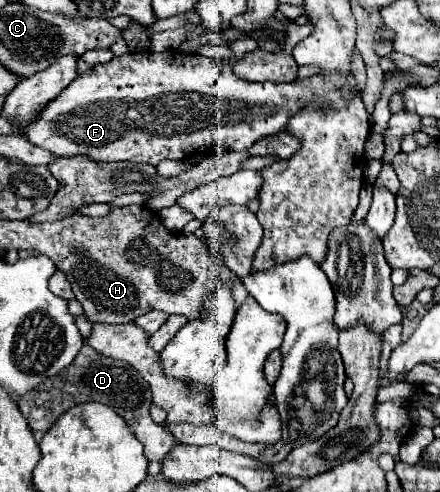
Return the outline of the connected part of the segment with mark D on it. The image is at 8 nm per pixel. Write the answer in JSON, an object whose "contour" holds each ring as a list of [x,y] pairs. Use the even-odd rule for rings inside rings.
{"contour":[[[84,343],[74,363],[60,371],[56,379],[48,379],[48,383],[42,383],[42,387],[36,387],[36,391],[28,391],[28,395],[22,395],[18,399],[18,409],[24,413],[34,433],[46,433],[64,411],[88,401],[100,401],[116,409],[116,413],[128,421],[134,435],[144,445],[144,455],[148,457],[148,461],[162,461],[164,455],[168,455],[170,447],[178,445],[176,439],[162,425],[154,425],[148,413],[152,405],[152,393],[142,375],[122,361],[114,361],[100,355],[98,351],[88,347],[88,343]]]}

